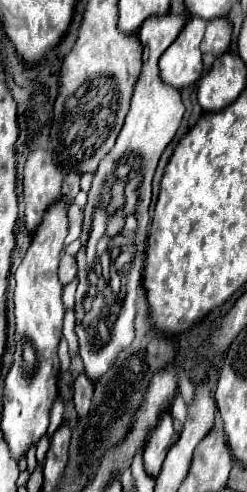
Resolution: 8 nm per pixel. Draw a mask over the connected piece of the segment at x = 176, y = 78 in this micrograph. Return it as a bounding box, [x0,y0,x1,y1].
[159,17,207,89]

